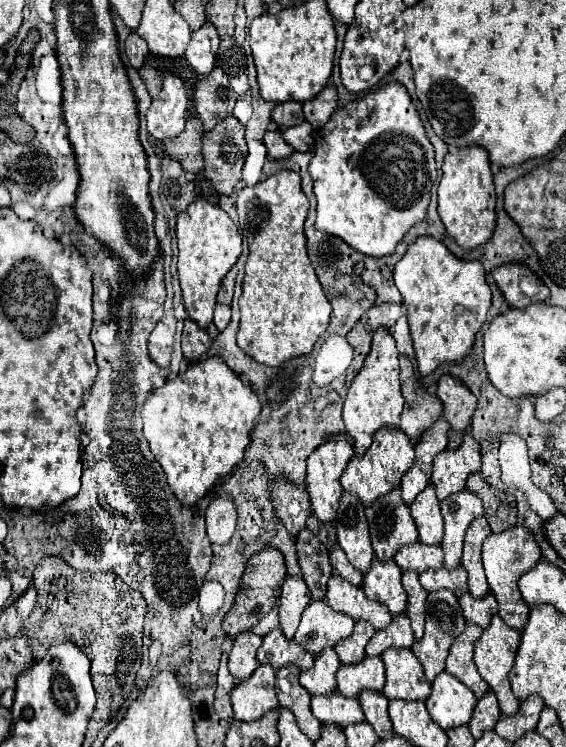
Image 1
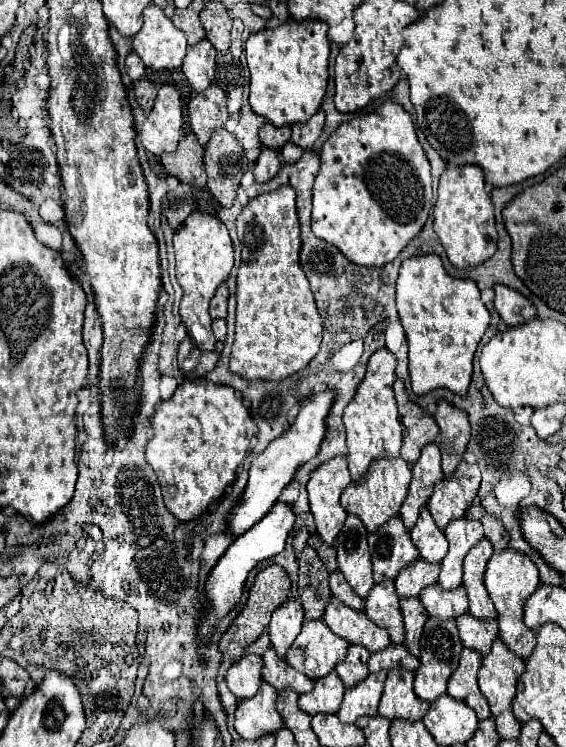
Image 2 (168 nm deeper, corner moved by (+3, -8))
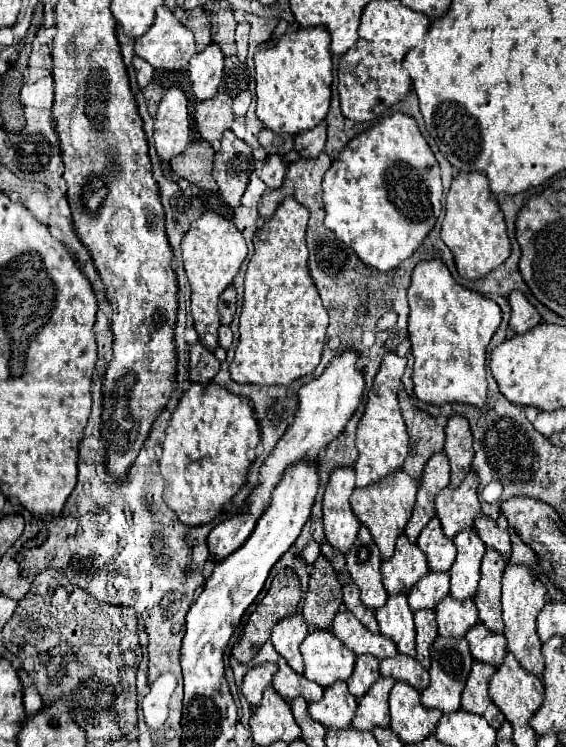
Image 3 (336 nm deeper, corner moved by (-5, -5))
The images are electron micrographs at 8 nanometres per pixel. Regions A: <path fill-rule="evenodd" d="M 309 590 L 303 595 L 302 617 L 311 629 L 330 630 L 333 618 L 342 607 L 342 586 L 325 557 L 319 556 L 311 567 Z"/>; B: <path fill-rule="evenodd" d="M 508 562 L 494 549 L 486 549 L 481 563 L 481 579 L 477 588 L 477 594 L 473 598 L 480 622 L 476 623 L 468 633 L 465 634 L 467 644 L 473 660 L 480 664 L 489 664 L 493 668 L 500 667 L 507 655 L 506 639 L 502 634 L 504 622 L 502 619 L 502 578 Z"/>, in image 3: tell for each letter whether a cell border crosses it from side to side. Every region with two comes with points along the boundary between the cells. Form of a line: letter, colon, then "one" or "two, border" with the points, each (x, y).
A: one
B: two, border (480, 621), (490, 632), (501, 634)

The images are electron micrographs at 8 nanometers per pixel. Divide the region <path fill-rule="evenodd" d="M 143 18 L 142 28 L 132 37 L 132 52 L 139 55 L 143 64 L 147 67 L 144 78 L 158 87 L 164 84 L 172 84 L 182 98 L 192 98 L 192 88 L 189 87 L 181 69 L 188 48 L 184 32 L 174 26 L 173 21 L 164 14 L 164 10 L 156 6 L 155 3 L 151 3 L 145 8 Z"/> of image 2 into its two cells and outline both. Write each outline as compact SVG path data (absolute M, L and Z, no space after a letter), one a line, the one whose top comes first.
M155 3L145 8L143 18L142 28L132 37L132 52L139 55L148 69L180 69L188 48L184 32Z
M147 68L144 72L144 78L150 80L151 83L156 84L158 87L164 84L172 84L179 91L182 98L193 97L192 88L189 87L181 68L162 71Z

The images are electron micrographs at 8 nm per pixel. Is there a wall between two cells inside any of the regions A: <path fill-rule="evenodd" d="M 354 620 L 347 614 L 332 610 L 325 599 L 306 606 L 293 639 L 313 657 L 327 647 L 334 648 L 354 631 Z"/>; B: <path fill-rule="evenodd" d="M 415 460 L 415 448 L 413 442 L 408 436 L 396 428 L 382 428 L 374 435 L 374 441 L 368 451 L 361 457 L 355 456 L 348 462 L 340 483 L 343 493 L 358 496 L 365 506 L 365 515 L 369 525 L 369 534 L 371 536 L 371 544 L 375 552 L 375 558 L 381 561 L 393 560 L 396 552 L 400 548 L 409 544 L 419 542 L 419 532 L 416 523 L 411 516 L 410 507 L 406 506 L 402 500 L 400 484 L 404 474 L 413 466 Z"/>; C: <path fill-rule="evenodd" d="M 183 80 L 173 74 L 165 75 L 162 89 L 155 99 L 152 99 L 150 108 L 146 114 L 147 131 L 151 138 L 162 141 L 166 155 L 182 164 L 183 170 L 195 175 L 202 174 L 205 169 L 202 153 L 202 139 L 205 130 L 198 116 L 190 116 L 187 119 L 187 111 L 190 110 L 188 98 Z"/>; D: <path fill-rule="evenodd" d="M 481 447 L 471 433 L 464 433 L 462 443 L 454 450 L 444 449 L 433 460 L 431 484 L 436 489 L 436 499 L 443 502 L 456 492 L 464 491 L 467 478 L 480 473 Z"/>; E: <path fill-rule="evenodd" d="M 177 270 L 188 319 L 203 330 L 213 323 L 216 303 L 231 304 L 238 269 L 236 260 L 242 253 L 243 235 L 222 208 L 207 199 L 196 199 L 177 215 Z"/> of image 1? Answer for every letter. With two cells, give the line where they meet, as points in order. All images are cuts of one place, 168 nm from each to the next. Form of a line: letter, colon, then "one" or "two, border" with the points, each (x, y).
A: one
B: two, border (399, 487), (378, 497), (365, 507)
C: two, border (186, 122), (181, 132), (171, 138), (166, 138), (162, 142)
D: one
E: two, border (235, 265), (221, 279), (216, 295), (217, 302)

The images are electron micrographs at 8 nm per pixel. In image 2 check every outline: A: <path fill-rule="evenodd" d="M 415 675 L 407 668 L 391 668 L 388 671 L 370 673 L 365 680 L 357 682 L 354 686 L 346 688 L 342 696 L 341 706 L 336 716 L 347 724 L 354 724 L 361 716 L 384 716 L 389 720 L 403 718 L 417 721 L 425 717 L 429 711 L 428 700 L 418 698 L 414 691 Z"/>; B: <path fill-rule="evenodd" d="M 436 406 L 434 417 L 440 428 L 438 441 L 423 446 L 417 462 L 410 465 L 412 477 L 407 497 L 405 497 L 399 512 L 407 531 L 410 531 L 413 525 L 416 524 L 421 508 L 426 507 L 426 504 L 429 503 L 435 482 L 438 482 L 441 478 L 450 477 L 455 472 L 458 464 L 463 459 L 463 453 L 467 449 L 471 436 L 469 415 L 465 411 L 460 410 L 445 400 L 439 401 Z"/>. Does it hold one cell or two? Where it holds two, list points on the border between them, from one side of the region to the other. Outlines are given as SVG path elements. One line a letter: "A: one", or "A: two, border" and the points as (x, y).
A: two, border (387, 671), (377, 706), (378, 714)
B: two, border (438, 441), (441, 469), (444, 476)

